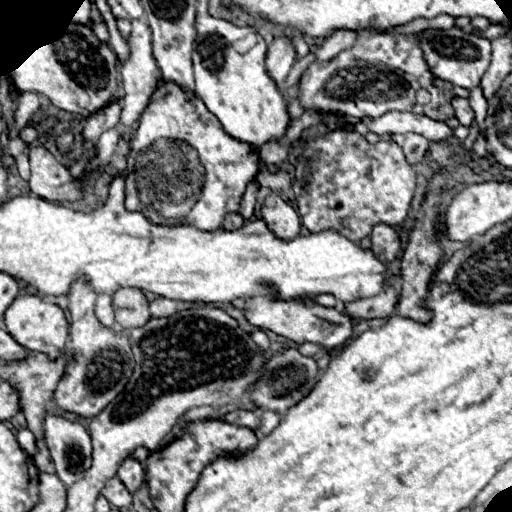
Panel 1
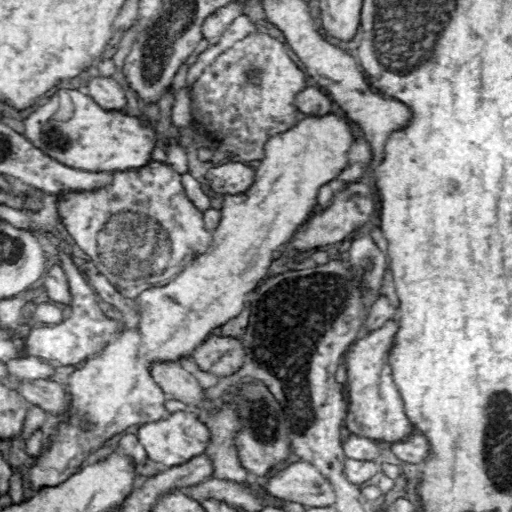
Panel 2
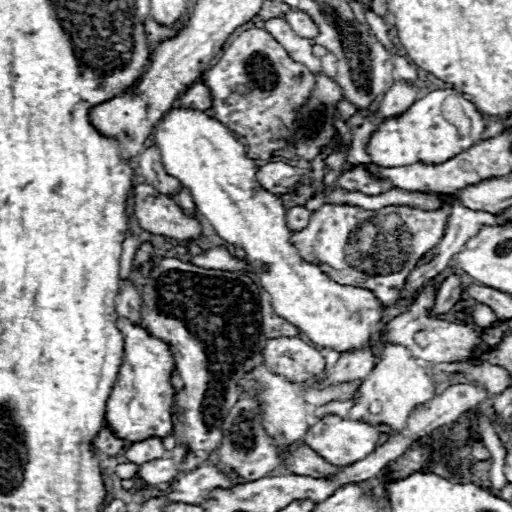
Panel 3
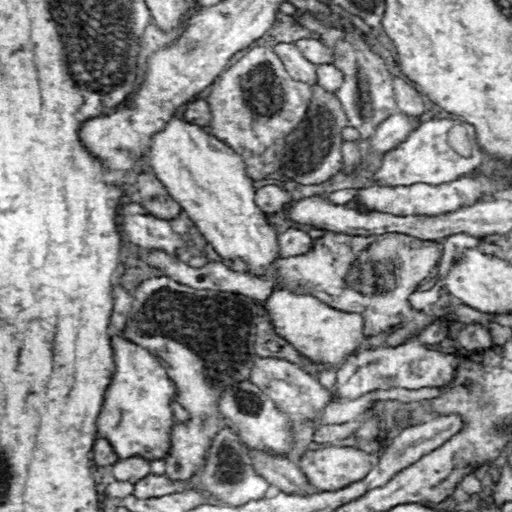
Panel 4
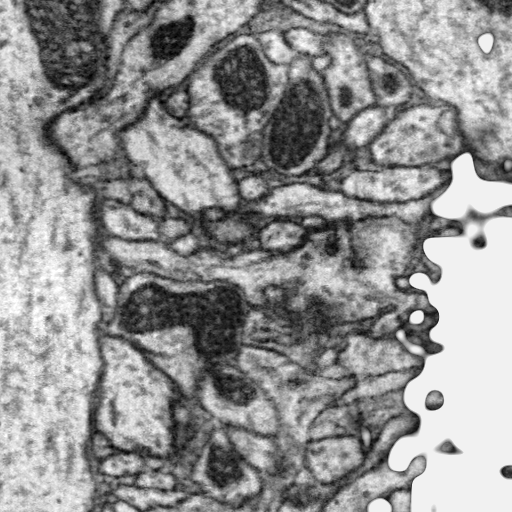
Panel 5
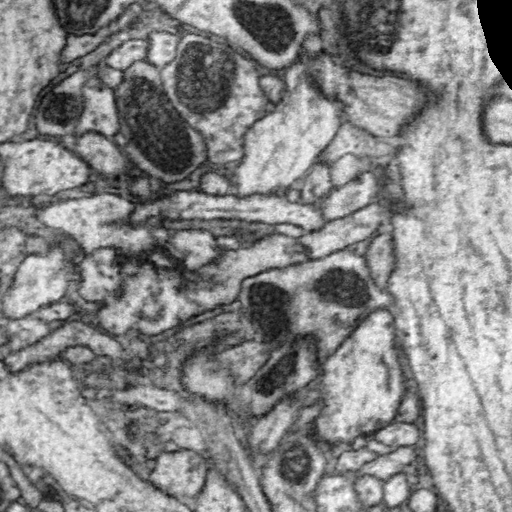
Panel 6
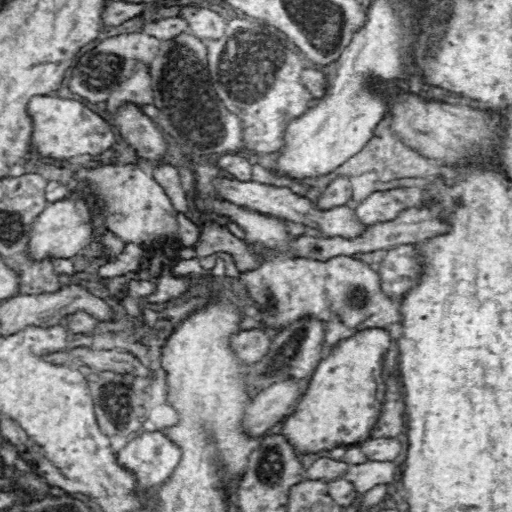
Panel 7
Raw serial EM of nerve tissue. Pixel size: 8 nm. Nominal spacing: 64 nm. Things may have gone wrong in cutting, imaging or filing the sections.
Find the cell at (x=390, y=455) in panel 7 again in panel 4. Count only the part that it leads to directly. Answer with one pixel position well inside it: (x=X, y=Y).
(x=131, y=470)

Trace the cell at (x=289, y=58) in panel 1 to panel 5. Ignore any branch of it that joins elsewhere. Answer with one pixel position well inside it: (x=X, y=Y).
(x=366, y=126)

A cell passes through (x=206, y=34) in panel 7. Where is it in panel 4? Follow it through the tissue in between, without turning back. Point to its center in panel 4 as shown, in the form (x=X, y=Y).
(x=295, y=64)

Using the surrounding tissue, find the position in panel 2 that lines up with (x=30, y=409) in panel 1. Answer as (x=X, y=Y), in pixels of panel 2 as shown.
(x=246, y=492)

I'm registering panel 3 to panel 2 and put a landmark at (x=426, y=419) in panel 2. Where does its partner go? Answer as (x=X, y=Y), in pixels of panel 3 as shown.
(x=85, y=419)

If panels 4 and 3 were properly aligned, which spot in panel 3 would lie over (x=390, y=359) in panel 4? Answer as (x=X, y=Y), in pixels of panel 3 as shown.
(x=398, y=333)

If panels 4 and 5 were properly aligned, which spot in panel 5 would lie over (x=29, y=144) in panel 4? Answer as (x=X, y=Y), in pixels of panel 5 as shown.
(x=10, y=143)

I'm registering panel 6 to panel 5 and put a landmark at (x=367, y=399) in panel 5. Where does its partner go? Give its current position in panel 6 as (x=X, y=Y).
(x=139, y=416)

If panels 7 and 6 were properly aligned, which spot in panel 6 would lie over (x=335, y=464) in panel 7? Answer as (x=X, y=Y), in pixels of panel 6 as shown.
(x=359, y=455)

